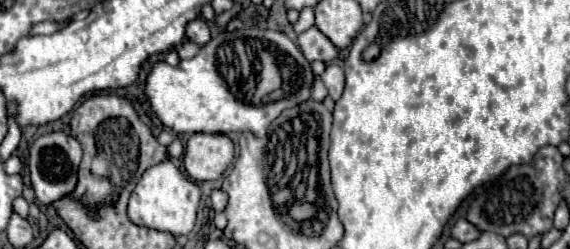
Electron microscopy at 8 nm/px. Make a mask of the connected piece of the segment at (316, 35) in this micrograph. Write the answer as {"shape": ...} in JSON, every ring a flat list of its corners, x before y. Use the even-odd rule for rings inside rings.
{"shape":[[315,26,305,30,303,34,299,34,299,48,309,62,321,60,321,62,329,64,339,54,339,50,333,46,333,42]]}

